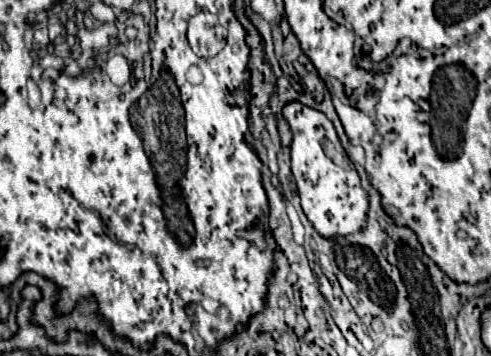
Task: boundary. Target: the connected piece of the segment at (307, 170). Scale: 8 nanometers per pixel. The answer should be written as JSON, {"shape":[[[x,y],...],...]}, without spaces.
{"shape":[[[299,102],[285,105],[282,114],[293,132],[291,170],[301,196],[301,208],[313,228],[325,240],[361,232],[369,212],[369,196],[363,190],[361,178],[345,154],[331,120]]]}

